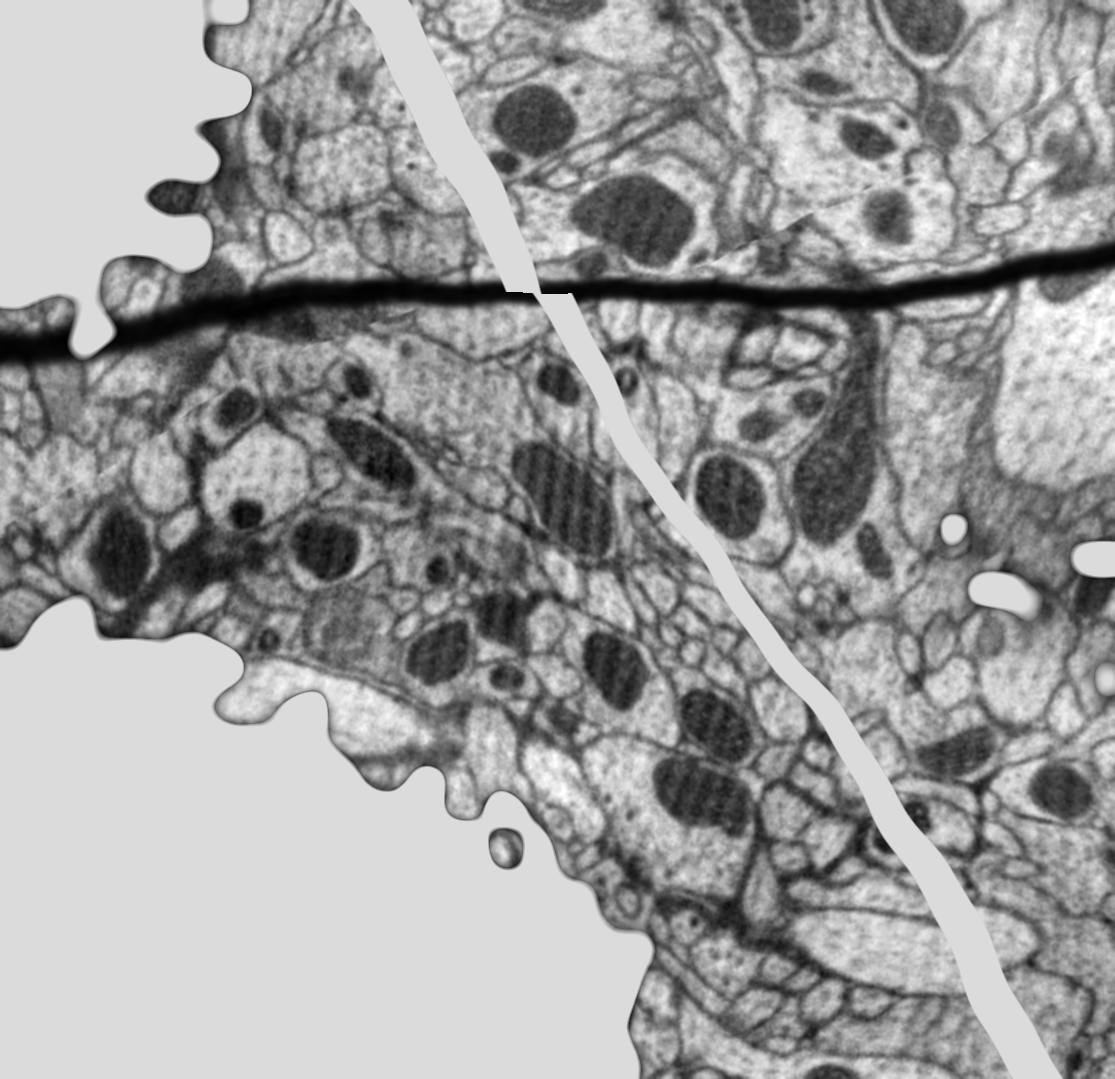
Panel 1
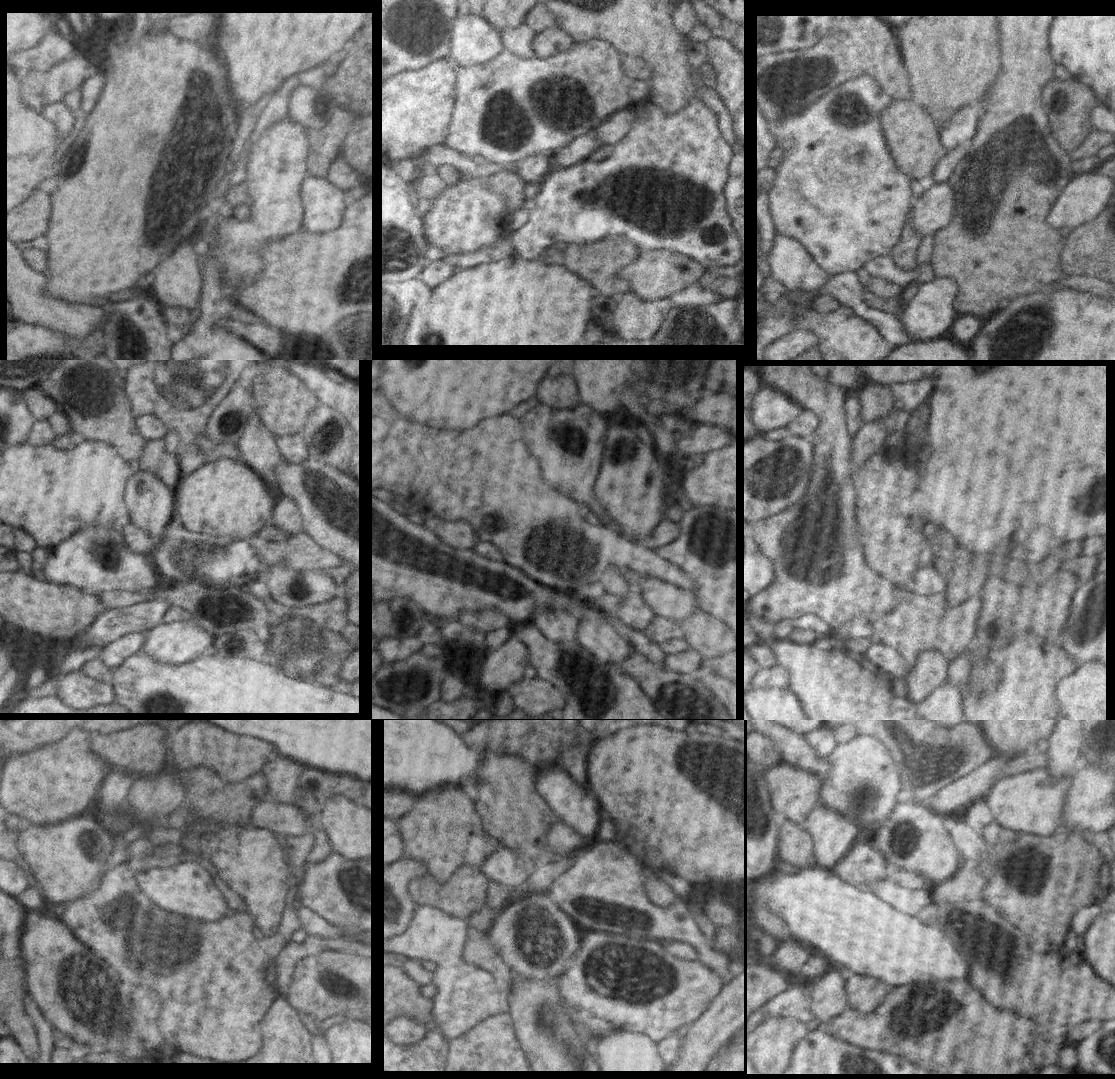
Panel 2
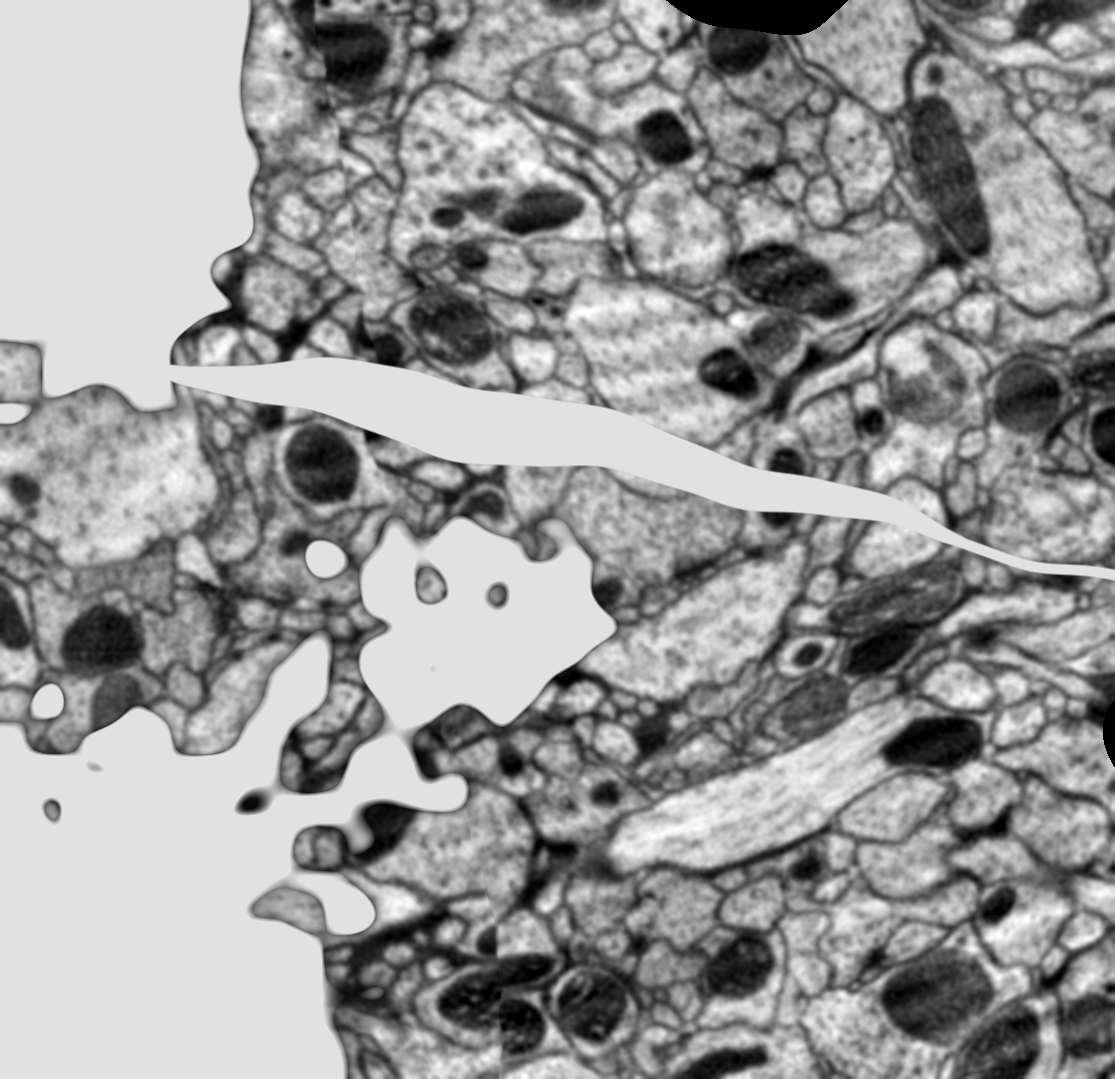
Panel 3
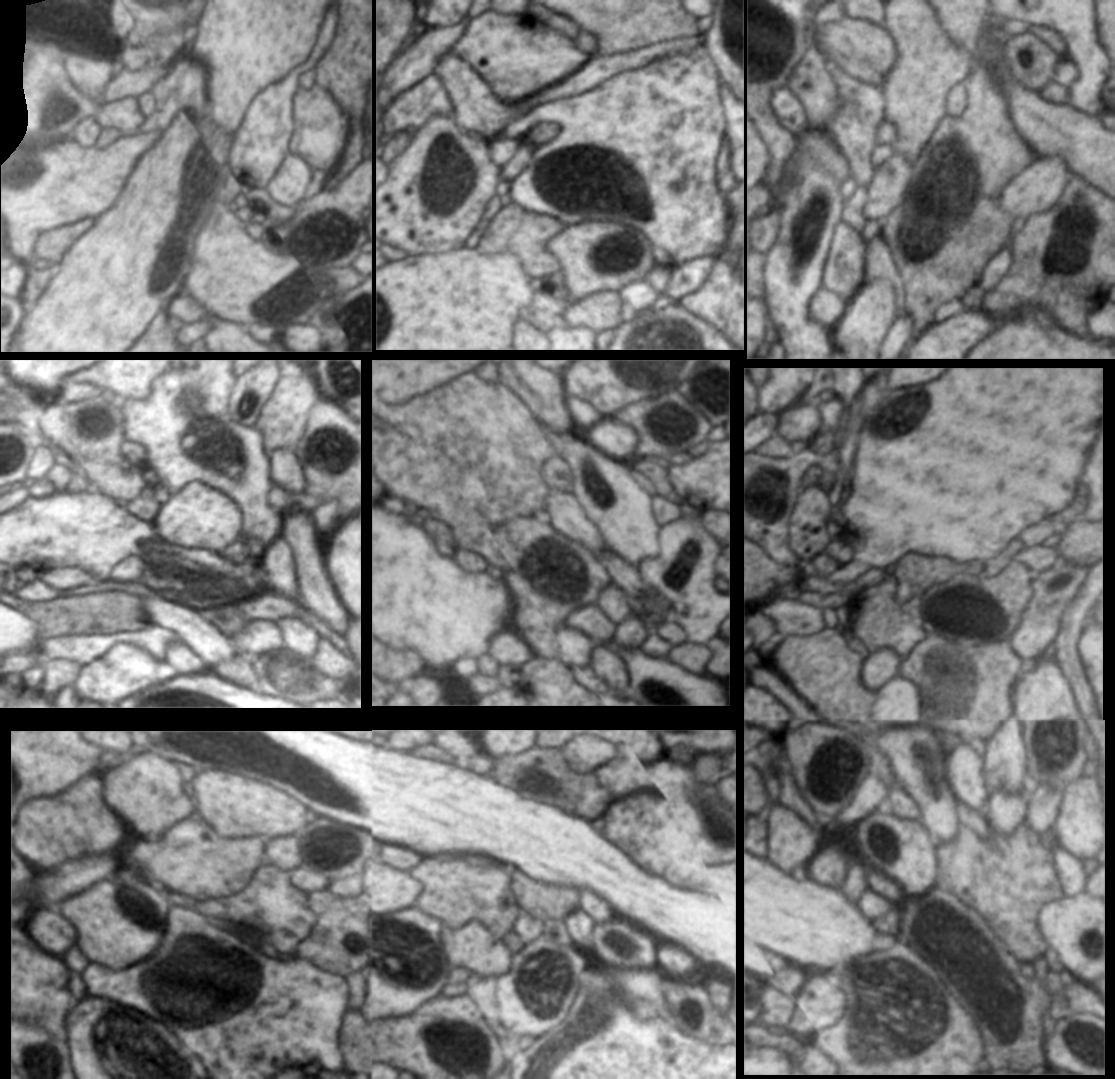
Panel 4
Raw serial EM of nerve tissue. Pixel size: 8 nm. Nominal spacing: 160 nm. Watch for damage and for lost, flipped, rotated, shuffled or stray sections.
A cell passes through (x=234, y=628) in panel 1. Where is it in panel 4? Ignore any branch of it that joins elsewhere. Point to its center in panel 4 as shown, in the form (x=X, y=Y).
(x=128, y=668)

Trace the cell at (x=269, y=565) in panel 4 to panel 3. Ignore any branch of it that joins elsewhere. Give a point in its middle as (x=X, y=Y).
(x=821, y=587)

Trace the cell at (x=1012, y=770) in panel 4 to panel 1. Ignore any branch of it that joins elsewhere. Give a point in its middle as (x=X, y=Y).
(x=1066, y=717)

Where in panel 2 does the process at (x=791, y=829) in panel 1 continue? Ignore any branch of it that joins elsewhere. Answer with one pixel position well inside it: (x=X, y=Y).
(x=794, y=793)

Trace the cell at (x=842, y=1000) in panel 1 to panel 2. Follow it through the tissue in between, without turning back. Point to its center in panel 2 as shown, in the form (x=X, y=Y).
(x=829, y=999)

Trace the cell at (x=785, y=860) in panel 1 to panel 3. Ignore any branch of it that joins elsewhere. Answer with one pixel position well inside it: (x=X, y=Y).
(x=328, y=852)

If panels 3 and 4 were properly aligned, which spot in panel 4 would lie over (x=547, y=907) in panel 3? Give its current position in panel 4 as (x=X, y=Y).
(x=583, y=882)

